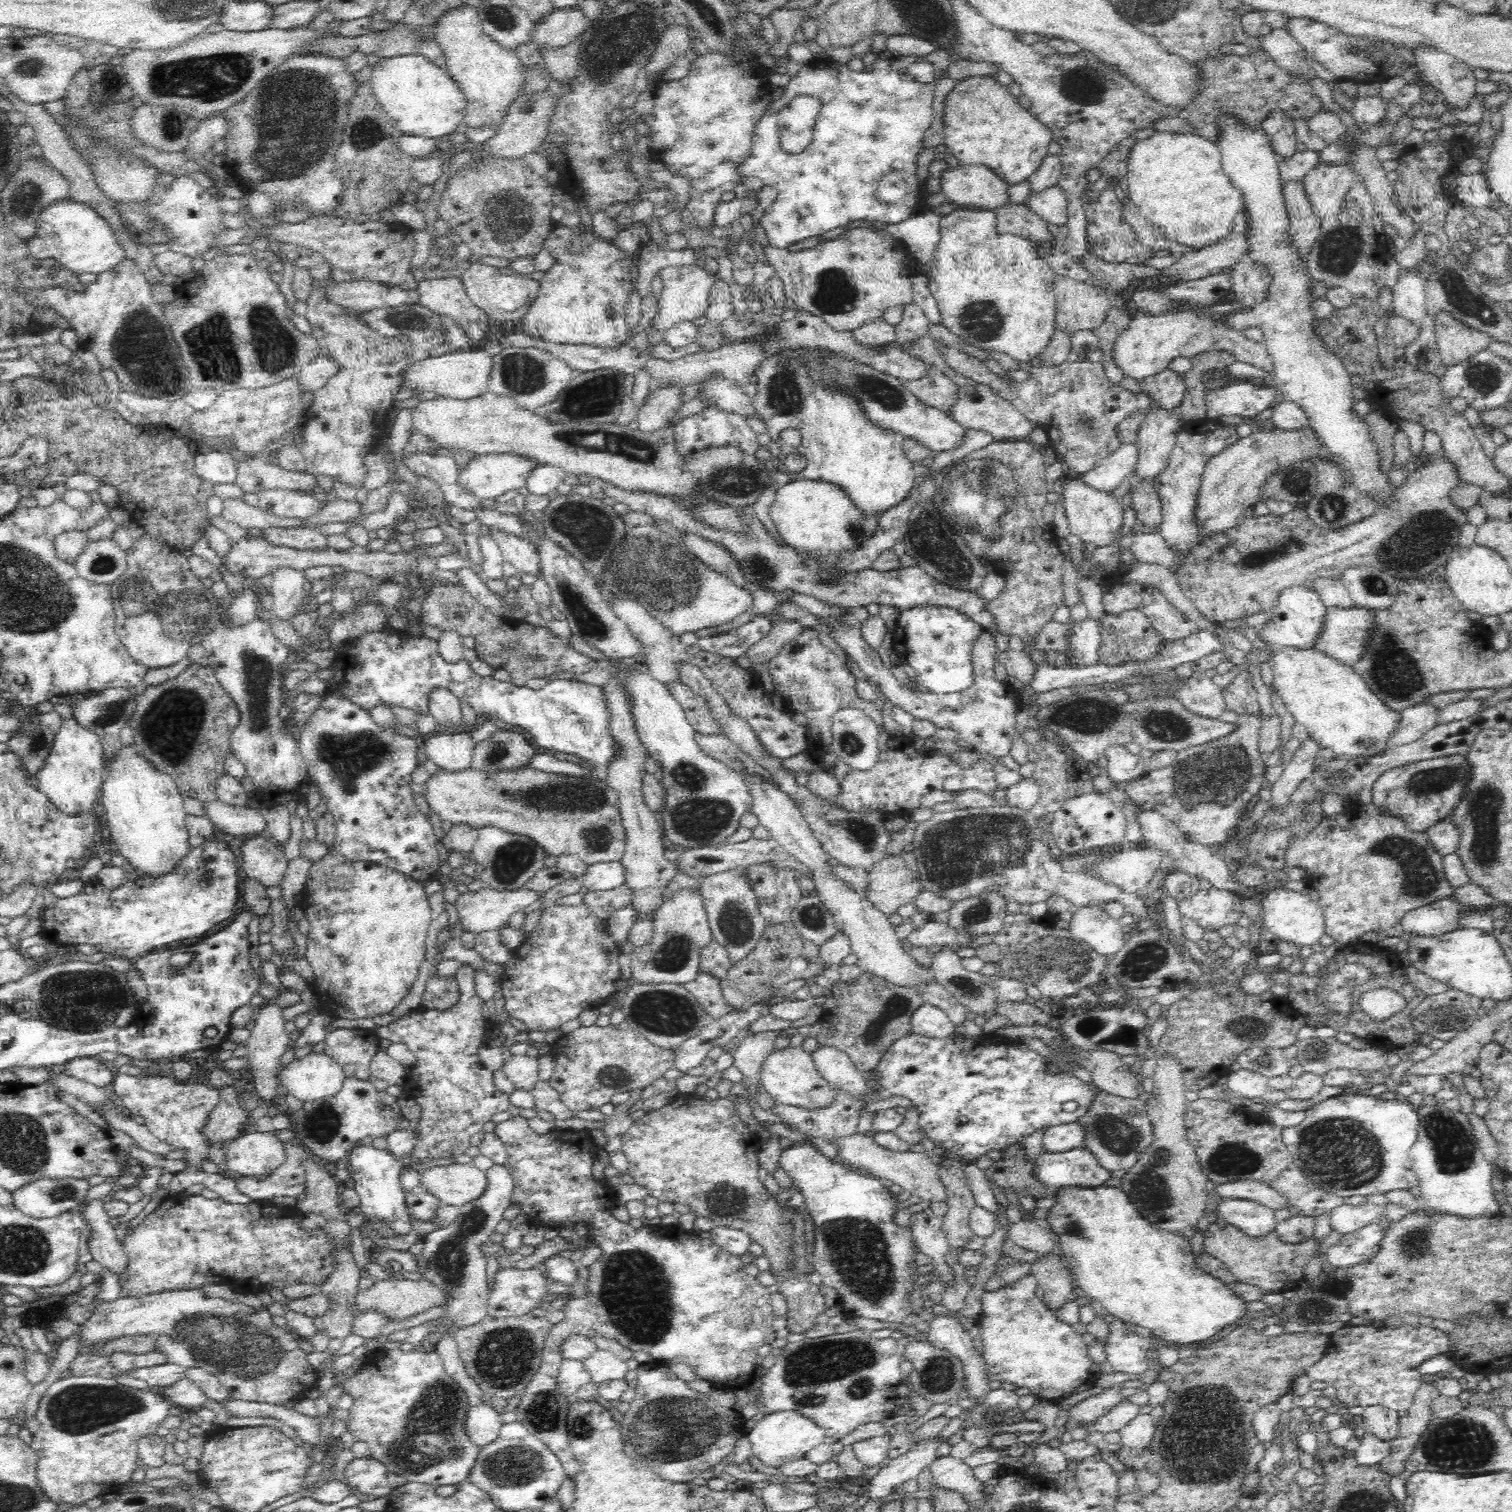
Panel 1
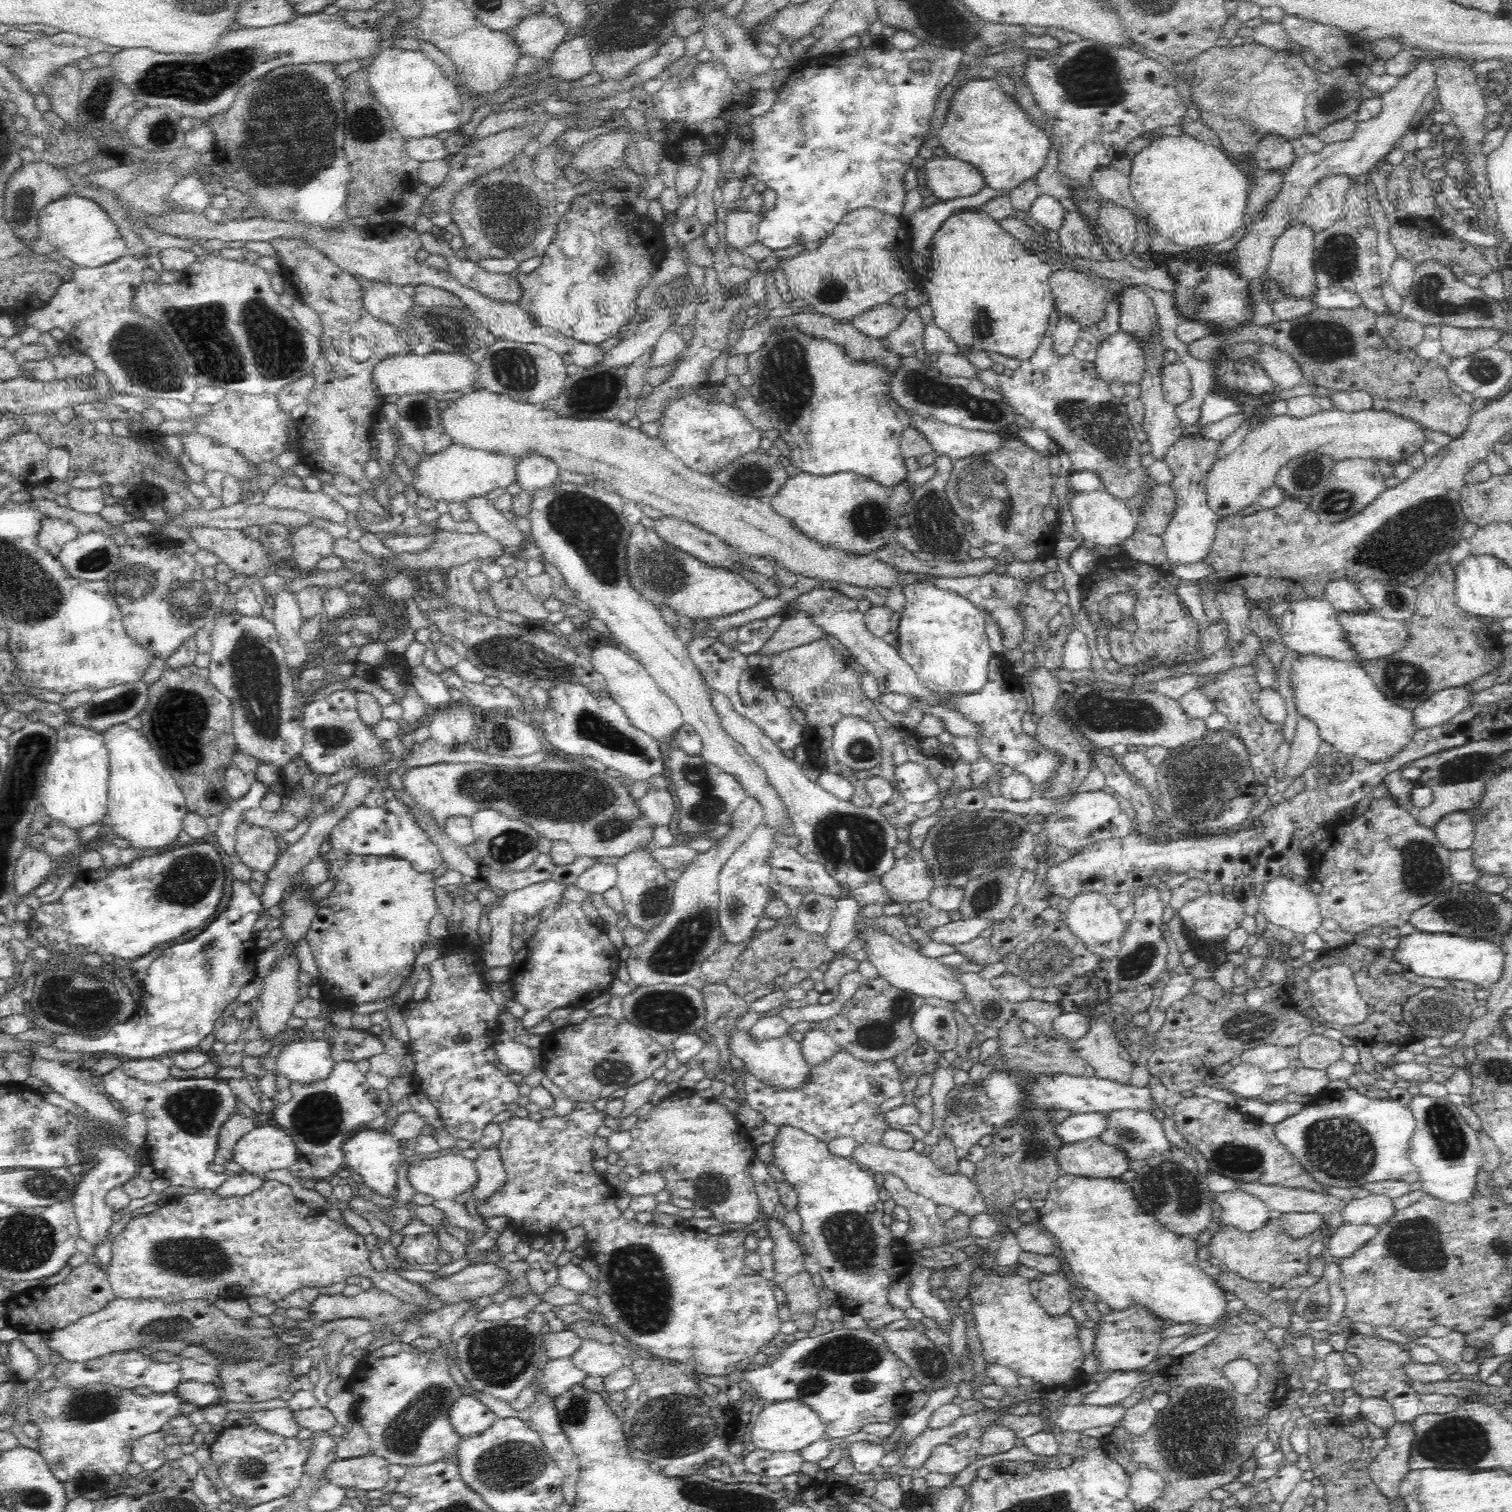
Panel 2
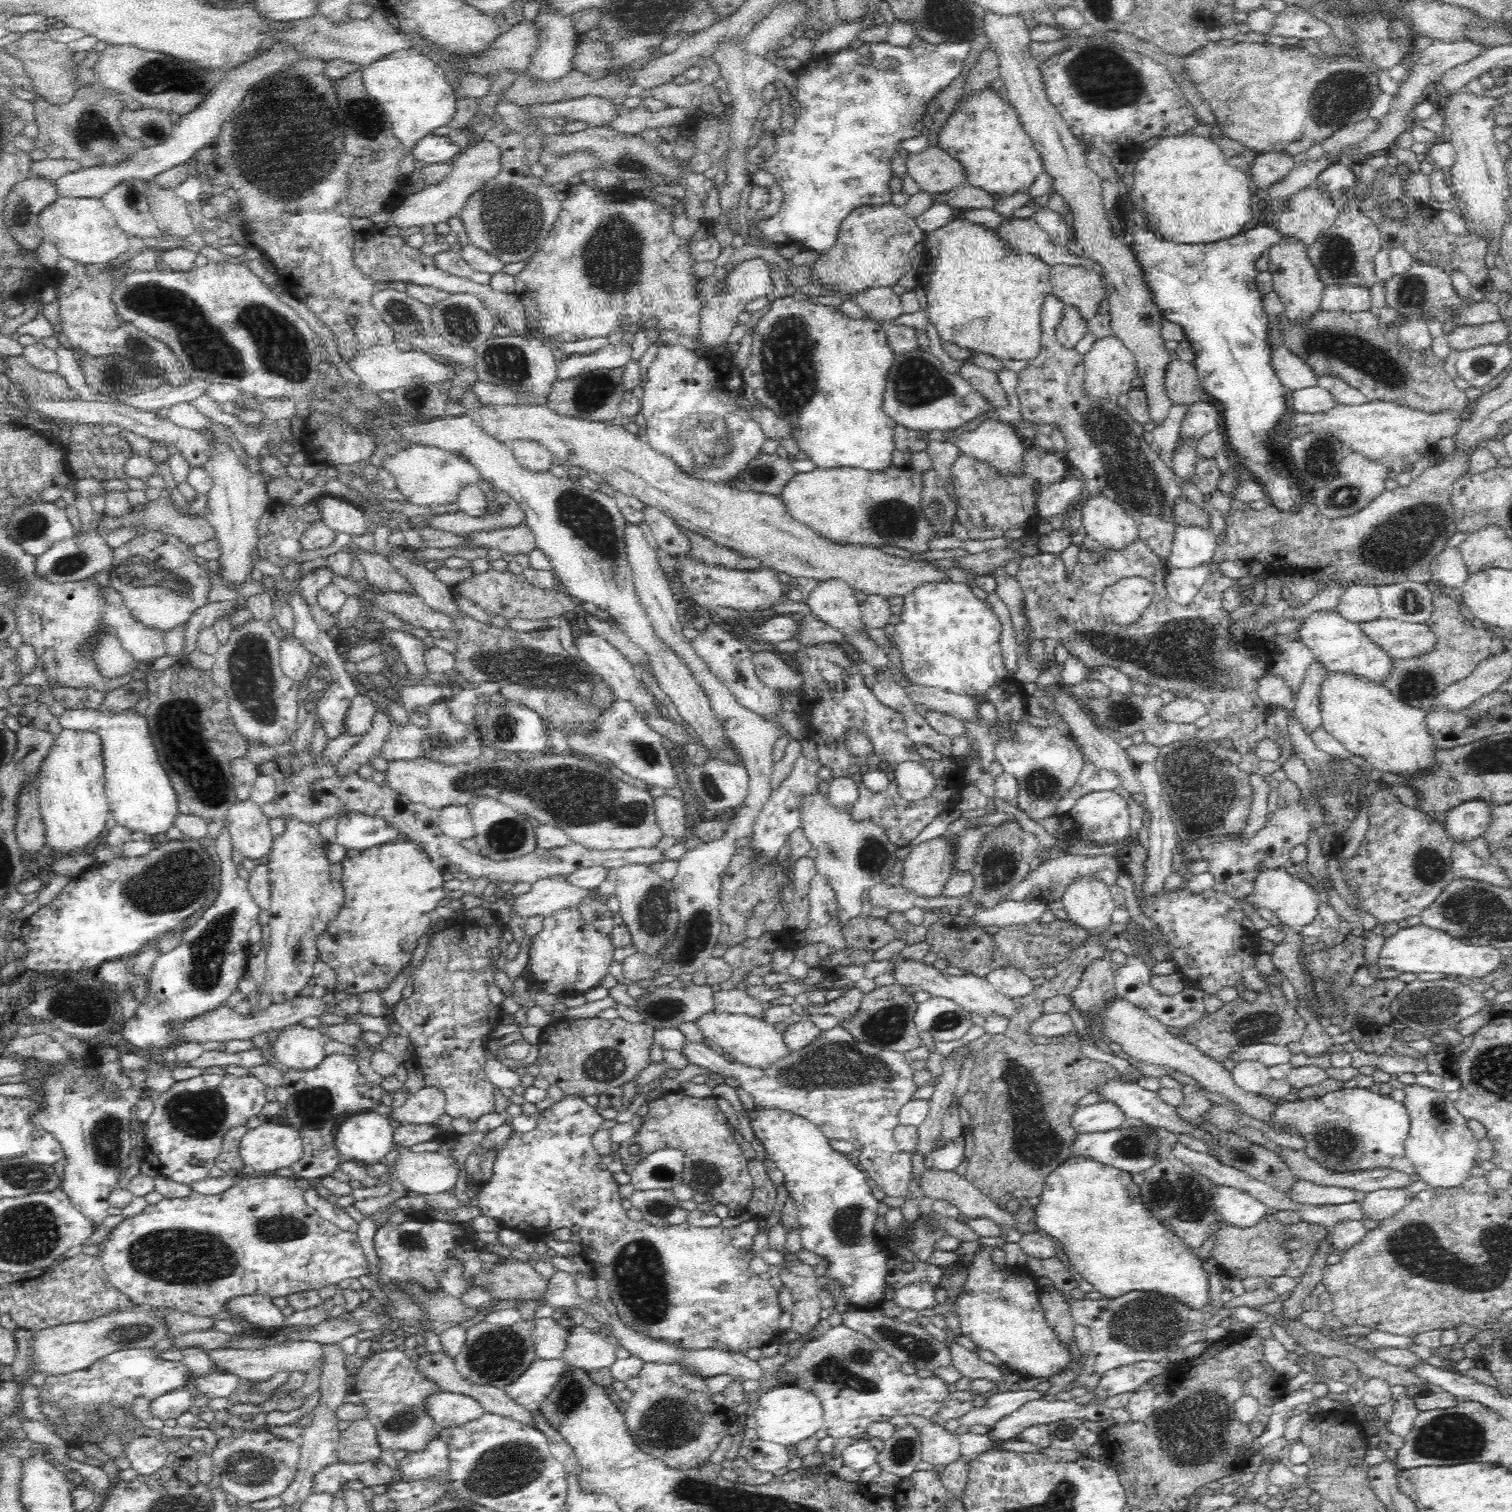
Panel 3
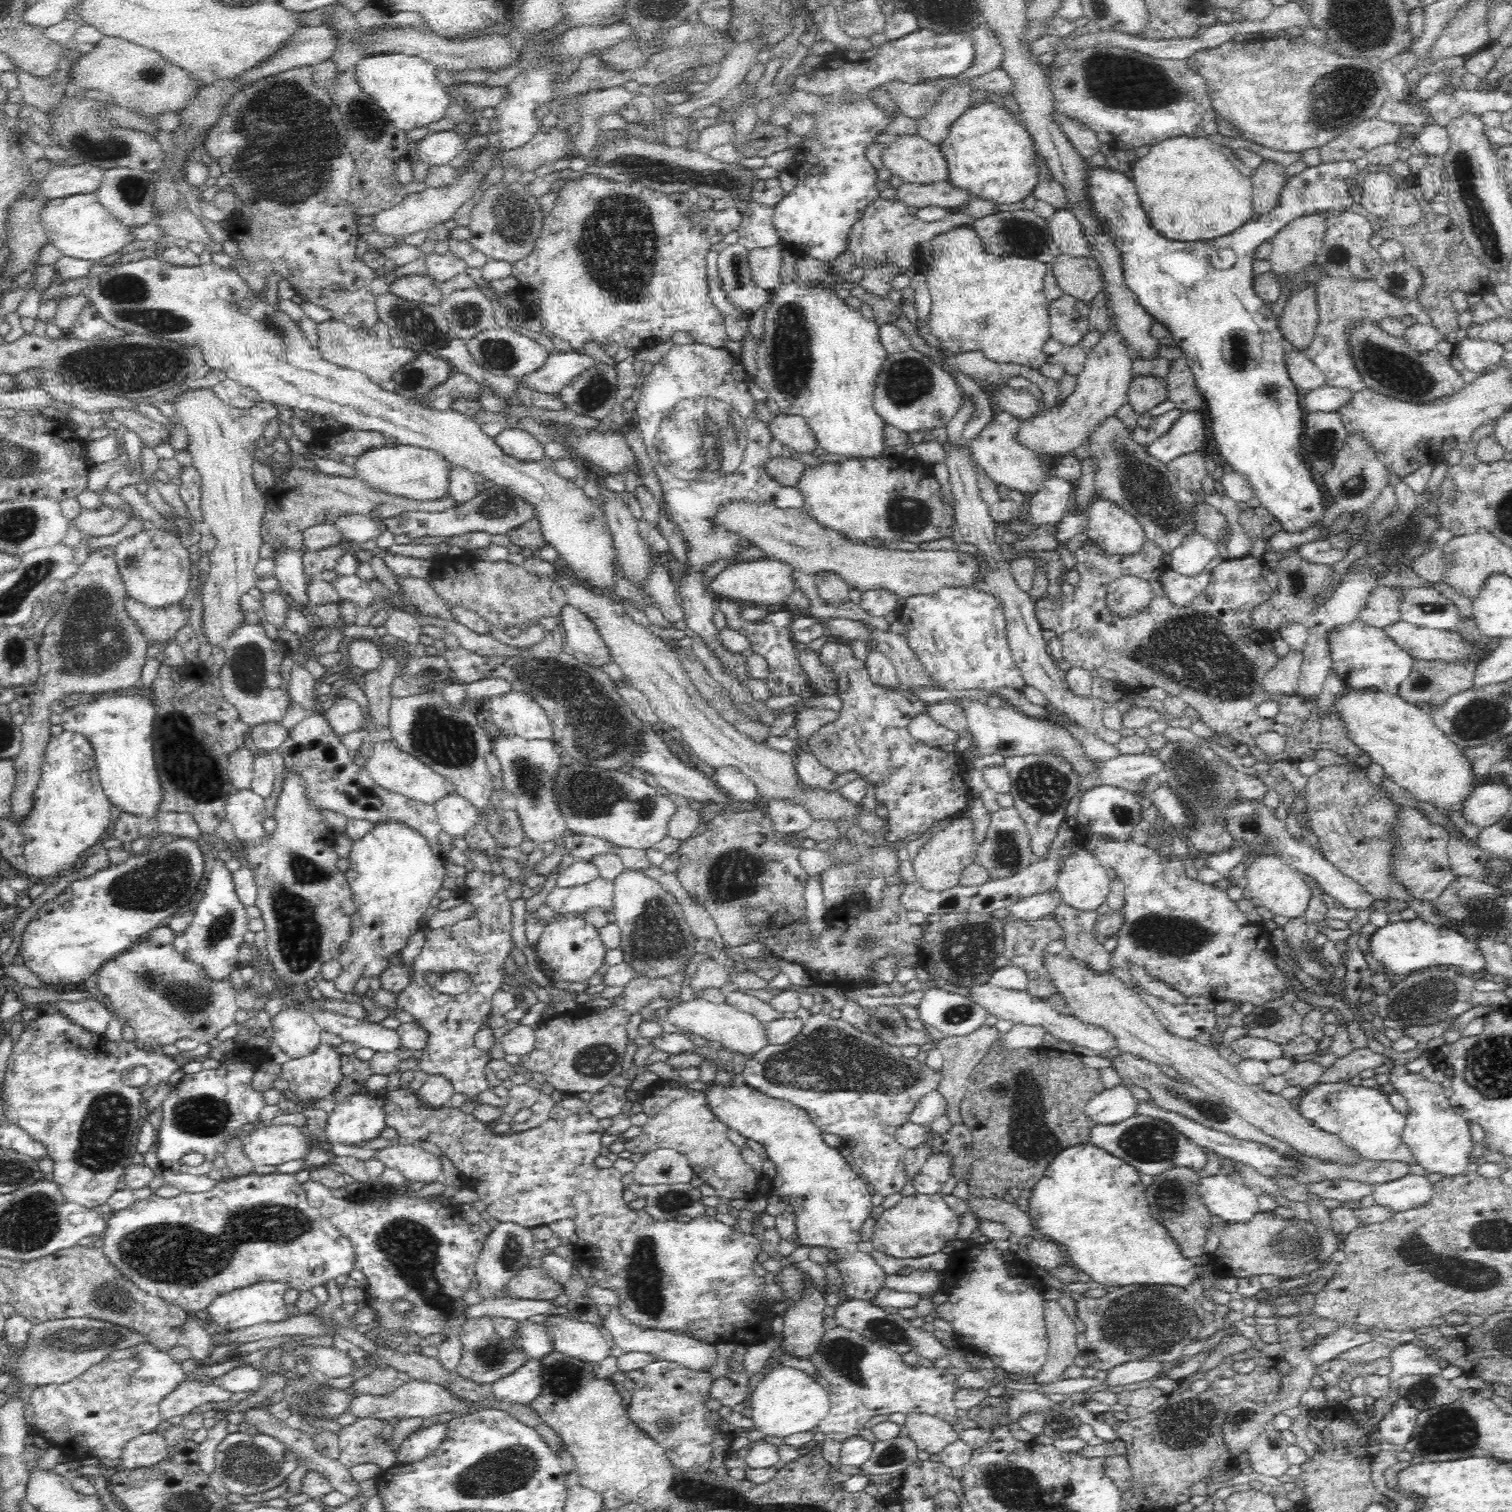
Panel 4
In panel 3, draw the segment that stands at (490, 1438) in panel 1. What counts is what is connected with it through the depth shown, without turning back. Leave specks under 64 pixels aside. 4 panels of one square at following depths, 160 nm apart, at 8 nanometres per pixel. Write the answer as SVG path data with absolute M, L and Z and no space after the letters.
M448 1391L428 1398L428 1413L441 1428L460 1428L484 1416L484 1407L475 1398Z

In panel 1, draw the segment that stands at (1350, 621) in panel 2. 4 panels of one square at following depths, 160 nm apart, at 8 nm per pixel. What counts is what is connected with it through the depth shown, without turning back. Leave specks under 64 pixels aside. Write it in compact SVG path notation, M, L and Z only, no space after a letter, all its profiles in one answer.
M1364 607L1327 608L1322 630L1311 648L1351 667L1366 646L1372 619L1373 614Z

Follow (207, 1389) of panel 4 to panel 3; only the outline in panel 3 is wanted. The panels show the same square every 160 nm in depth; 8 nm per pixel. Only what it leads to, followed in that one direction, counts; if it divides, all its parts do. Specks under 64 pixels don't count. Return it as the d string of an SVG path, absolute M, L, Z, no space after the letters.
M182 1386L168 1394L152 1399L148 1410L154 1418L160 1418L162 1421L170 1420L170 1418L178 1418L186 1411L194 1409L193 1400L194 1397L187 1387Z

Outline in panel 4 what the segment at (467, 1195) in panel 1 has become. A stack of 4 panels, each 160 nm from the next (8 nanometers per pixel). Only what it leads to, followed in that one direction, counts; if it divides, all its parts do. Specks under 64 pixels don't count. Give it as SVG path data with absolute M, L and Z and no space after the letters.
M401 1142L377 1150L374 1157L386 1168L394 1168L396 1172L400 1172L407 1182L426 1185L444 1181L440 1158L411 1142Z

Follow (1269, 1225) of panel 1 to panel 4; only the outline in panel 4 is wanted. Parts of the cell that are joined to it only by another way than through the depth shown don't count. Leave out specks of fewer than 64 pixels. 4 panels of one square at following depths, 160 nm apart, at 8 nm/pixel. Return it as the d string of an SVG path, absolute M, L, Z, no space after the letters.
M1218 1172L1214 1176L1202 1177L1198 1191L1200 1191L1204 1205L1208 1207L1210 1214L1220 1216L1228 1223L1246 1224L1260 1212L1258 1191L1252 1187L1246 1187L1241 1182L1230 1179L1222 1172Z

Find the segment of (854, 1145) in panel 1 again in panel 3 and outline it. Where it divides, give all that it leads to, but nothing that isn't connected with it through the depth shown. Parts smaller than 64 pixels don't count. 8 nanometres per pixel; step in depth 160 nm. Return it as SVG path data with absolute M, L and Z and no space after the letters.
M925 1167L924 1170L922 1170L922 1174L920 1174L920 1178L918 1178L918 1188L920 1188L920 1192L922 1192L923 1196L928 1196L928 1198L932 1198L932 1200L945 1200L948 1204L952 1204L952 1206L955 1206L960 1211L960 1215L966 1218L989 1218L993 1220L996 1224L999 1224L1005 1232L1016 1228L1016 1225L1020 1221L1016 1215L1008 1212L1006 1208L1004 1208L1004 1210L998 1208L976 1185L955 1171Z

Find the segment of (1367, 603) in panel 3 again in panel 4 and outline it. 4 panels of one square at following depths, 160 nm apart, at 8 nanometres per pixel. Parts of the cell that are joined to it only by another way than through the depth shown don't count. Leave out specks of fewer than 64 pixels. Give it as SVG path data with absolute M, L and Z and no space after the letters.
M1379 585L1368 595L1365 605L1357 612L1357 619L1367 626L1378 629L1400 622L1399 604L1401 594L1405 591L1400 587Z

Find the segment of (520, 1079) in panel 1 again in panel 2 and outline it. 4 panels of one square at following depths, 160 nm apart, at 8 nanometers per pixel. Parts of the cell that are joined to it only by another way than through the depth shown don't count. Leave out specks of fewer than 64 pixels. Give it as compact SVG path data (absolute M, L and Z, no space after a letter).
M514 1041L497 1042L495 1048L501 1064L504 1064L508 1070L512 1070L512 1073L528 1076L538 1068L534 1063L539 1057L538 1053L527 1048L524 1044Z

